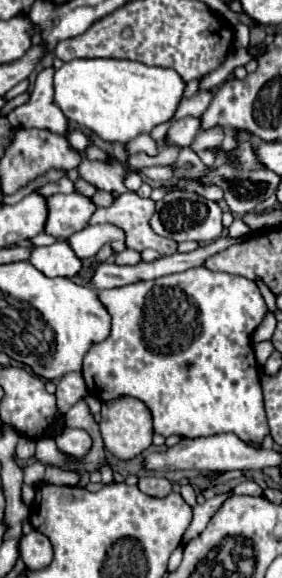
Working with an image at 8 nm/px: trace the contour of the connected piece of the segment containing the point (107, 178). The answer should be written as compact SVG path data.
M82 157L80 165L78 165L78 173L80 173L82 179L86 179L88 183L92 183L98 189L118 191L120 194L127 191L122 181L126 171L124 171L124 167L120 163L104 165L102 161L90 161L90 159Z

